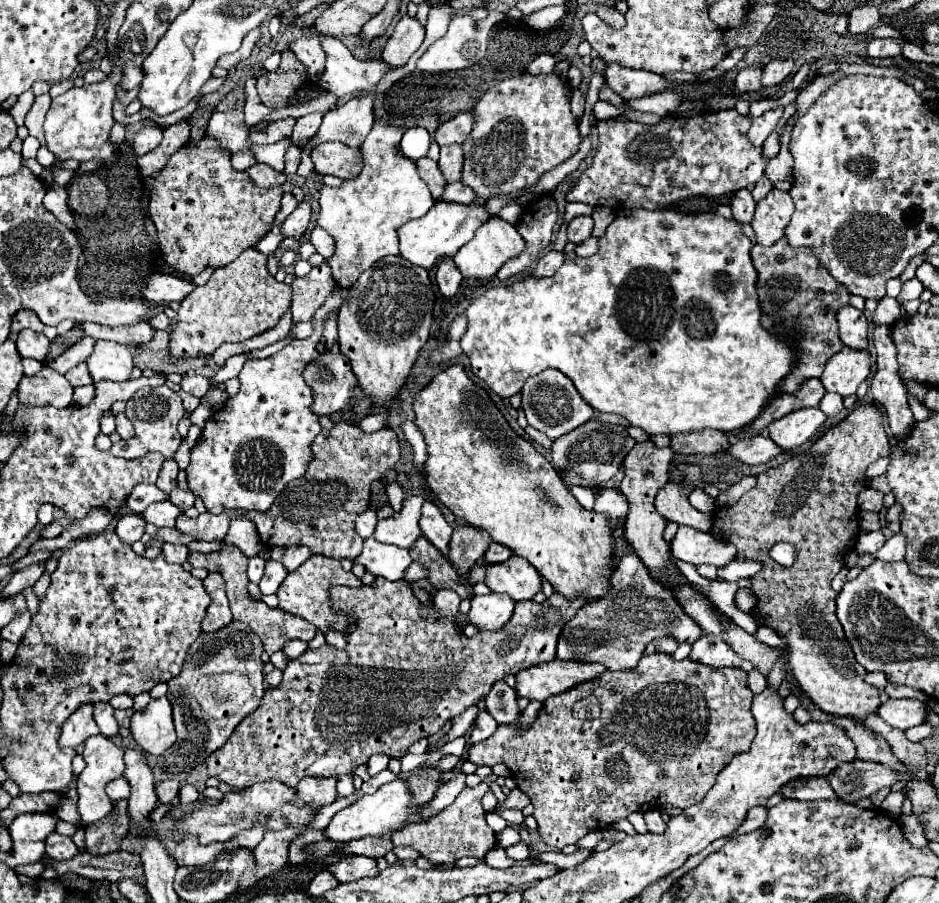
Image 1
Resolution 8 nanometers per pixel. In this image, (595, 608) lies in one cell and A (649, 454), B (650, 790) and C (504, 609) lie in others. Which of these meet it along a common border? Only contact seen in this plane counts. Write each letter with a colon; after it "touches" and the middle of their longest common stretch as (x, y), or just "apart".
A: touches (643, 563)
B: touches (627, 670)
C: apart

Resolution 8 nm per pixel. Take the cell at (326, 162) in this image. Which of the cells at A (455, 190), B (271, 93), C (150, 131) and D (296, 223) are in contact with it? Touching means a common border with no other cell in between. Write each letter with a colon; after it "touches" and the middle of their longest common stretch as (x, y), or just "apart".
A: apart
B: apart
C: apart
D: apart

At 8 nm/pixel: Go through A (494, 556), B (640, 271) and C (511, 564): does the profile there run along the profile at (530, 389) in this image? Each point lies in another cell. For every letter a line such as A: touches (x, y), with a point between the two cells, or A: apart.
A: apart
B: touches (568, 378)
C: apart

